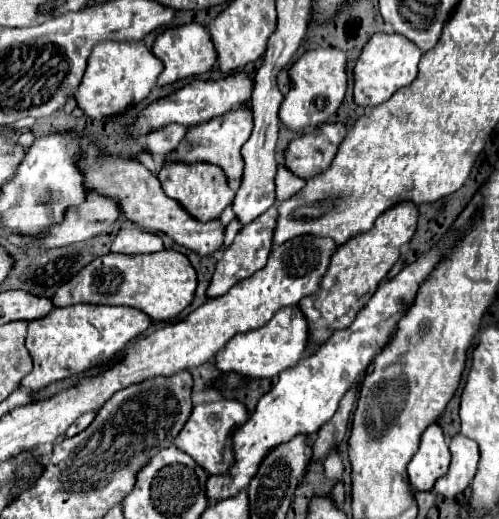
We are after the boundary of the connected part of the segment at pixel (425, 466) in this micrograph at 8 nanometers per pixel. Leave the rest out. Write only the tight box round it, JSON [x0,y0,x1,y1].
[407,424,449,490]

